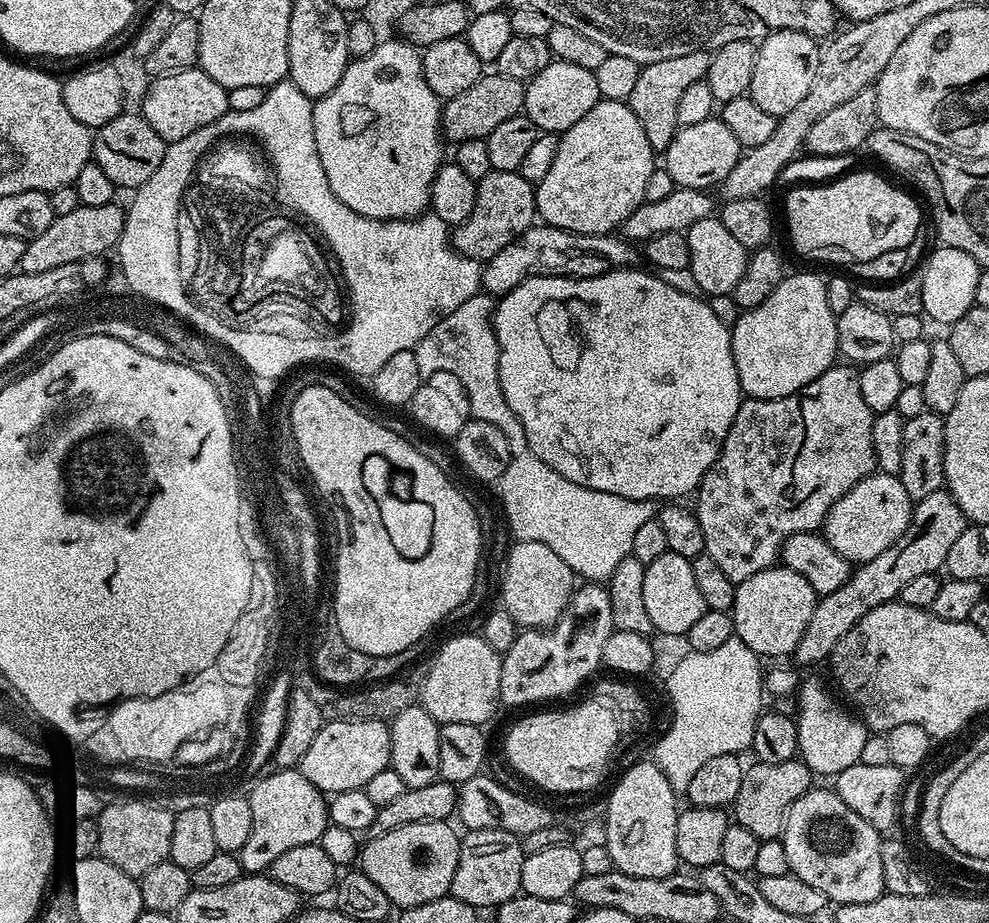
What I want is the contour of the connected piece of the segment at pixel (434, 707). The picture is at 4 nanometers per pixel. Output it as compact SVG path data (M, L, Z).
M456 636L440 648L440 653L432 660L428 668L428 677L423 677L419 703L434 718L437 724L466 722L467 724L487 725L487 720L495 714L500 704L500 662L501 653L495 652L483 636Z

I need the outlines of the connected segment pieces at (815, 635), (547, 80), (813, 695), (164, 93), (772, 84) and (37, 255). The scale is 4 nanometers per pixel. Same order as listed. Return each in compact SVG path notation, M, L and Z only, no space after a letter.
M946 490L929 494L927 498L915 501L912 521L908 529L886 550L872 558L870 562L855 567L847 582L816 601L806 630L793 652L793 657L802 664L816 664L827 661L837 642L859 622L870 609L880 604L891 603L900 595L902 586L907 586L918 574L939 573L944 568L946 554L954 546L958 534L966 527L966 521L958 502Z
M553 59L546 70L542 70L542 74L527 81L523 115L528 116L541 133L562 134L570 130L578 118L586 118L586 114L590 114L590 110L601 98L595 72L582 70L582 66L574 66L574 62Z
M805 679L799 685L798 711L794 716L798 730L798 756L817 777L834 778L842 770L860 763L862 746L866 746L870 732L863 720L845 708L818 681Z
M199 66L157 76L151 83L144 96L142 115L166 142L186 138L194 134L194 130L202 130L202 126L218 122L218 118L230 111L228 89L214 82L214 78L210 78L210 74L203 72Z
M772 30L759 41L754 62L754 78L750 78L748 95L766 114L782 117L790 114L810 90L814 74L818 74L821 45L804 32Z
M113 202L106 206L86 206L70 210L70 214L62 214L42 230L33 240L28 241L26 254L22 254L19 271L30 274L42 274L42 270L54 270L54 266L62 266L66 262L91 260L103 257L107 248L115 249L120 243L120 235L124 229L126 215L123 207Z

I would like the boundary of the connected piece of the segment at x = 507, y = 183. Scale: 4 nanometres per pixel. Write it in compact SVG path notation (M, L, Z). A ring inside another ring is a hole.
M498 170L486 174L486 178L478 181L474 211L470 214L470 218L466 218L466 222L451 229L450 239L458 254L483 262L494 258L498 250L510 246L510 242L514 242L514 238L518 238L527 228L531 228L536 219L534 185L526 182L520 171Z

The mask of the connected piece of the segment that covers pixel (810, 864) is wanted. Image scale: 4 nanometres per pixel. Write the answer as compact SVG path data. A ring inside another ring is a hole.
M813 786L808 789L794 806L790 806L788 817L784 823L782 839L786 846L786 860L788 862L788 871L793 876L802 878L802 882L815 886L822 890L822 894L829 901L833 900L833 905L849 904L850 902L874 902L874 898L885 894L883 878L883 862L881 829L870 826L866 818L858 818L846 802L831 787L819 788Z

